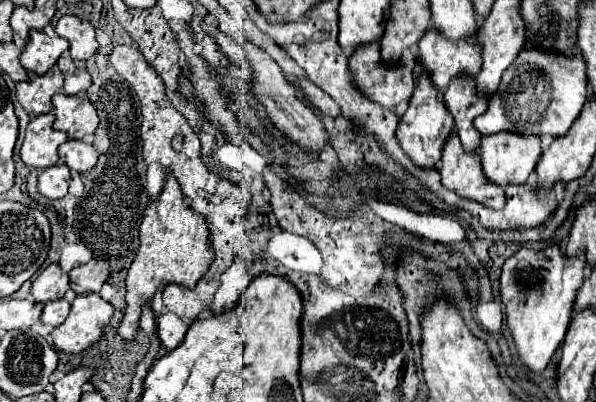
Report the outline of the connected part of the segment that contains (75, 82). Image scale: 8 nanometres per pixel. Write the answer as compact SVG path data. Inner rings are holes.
M64 53L58 63L60 71L64 73L64 93L68 95L84 95L90 87L90 73L72 61L68 53Z

